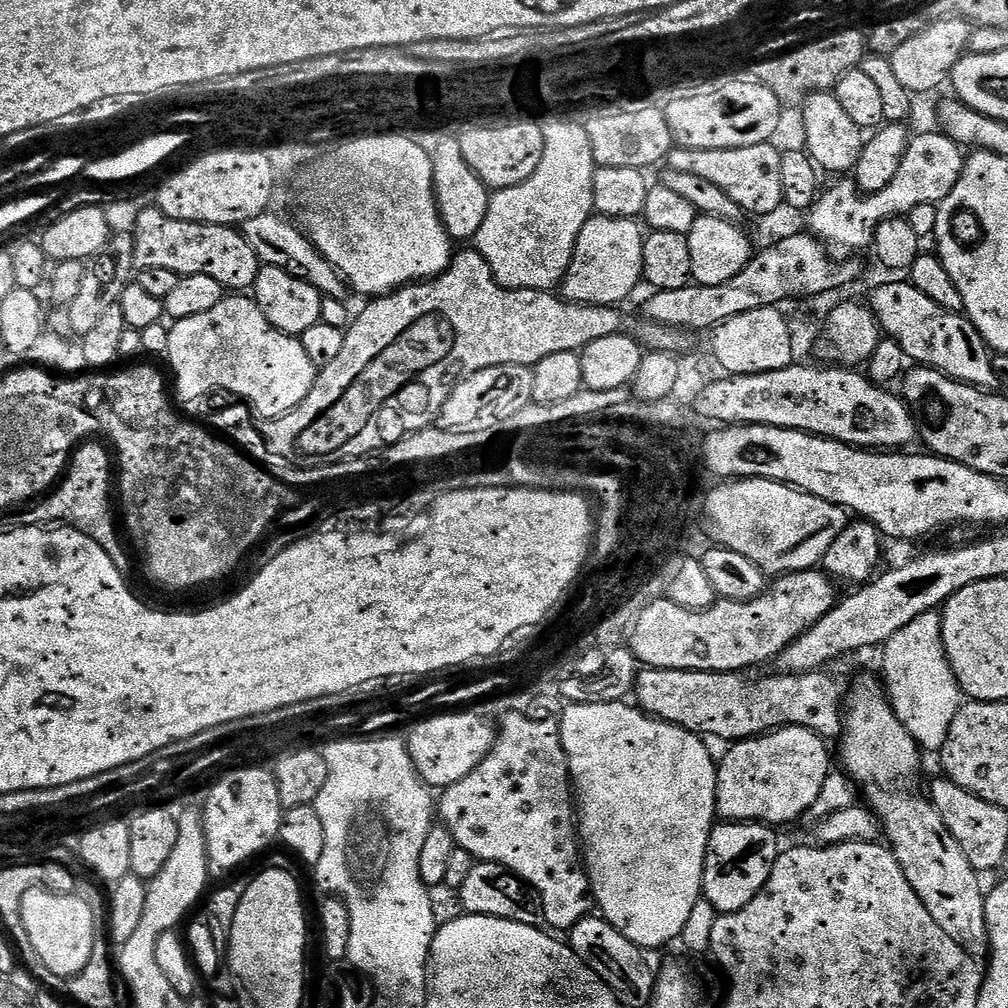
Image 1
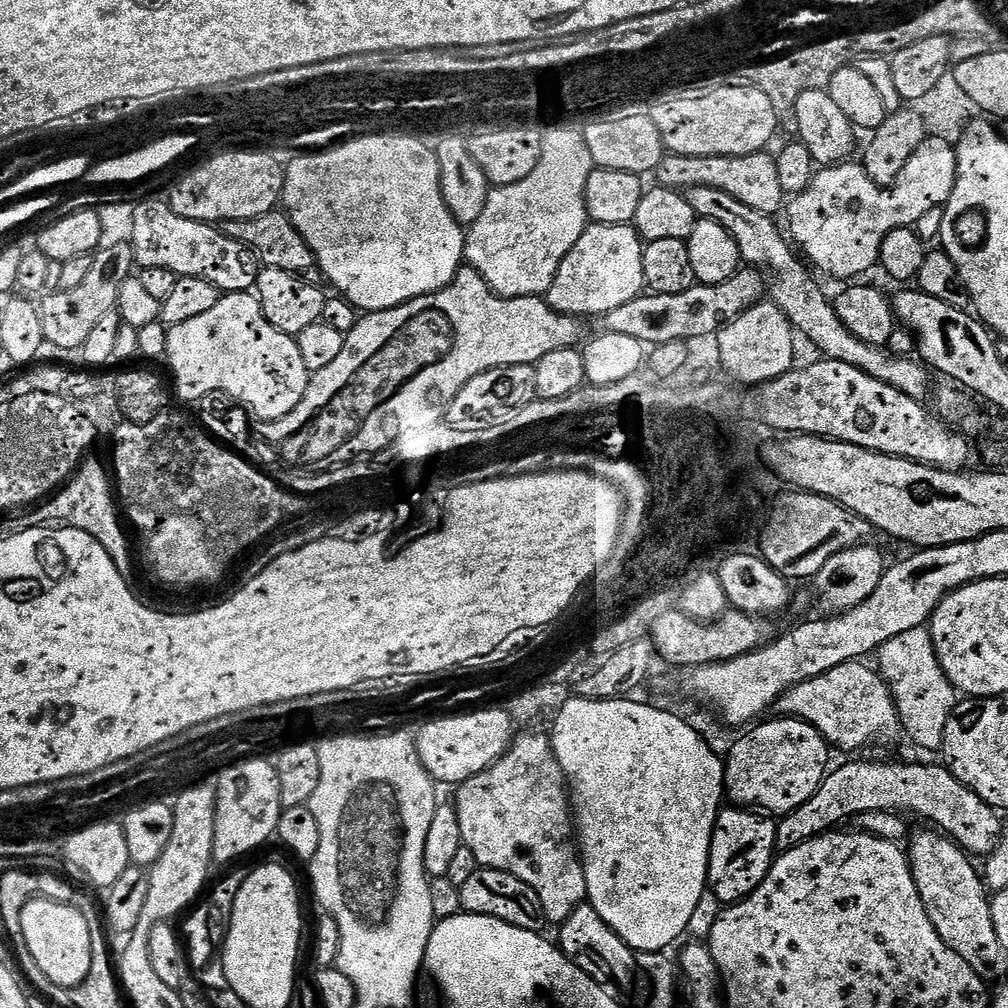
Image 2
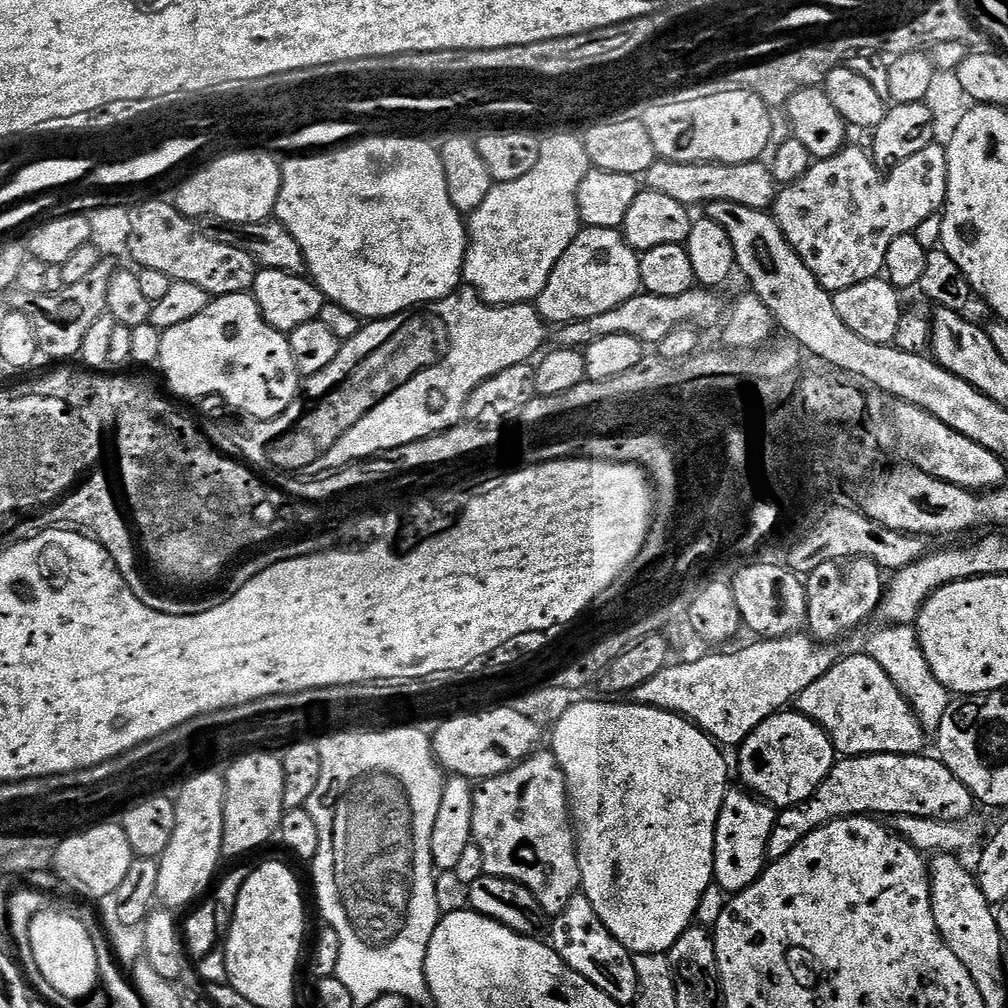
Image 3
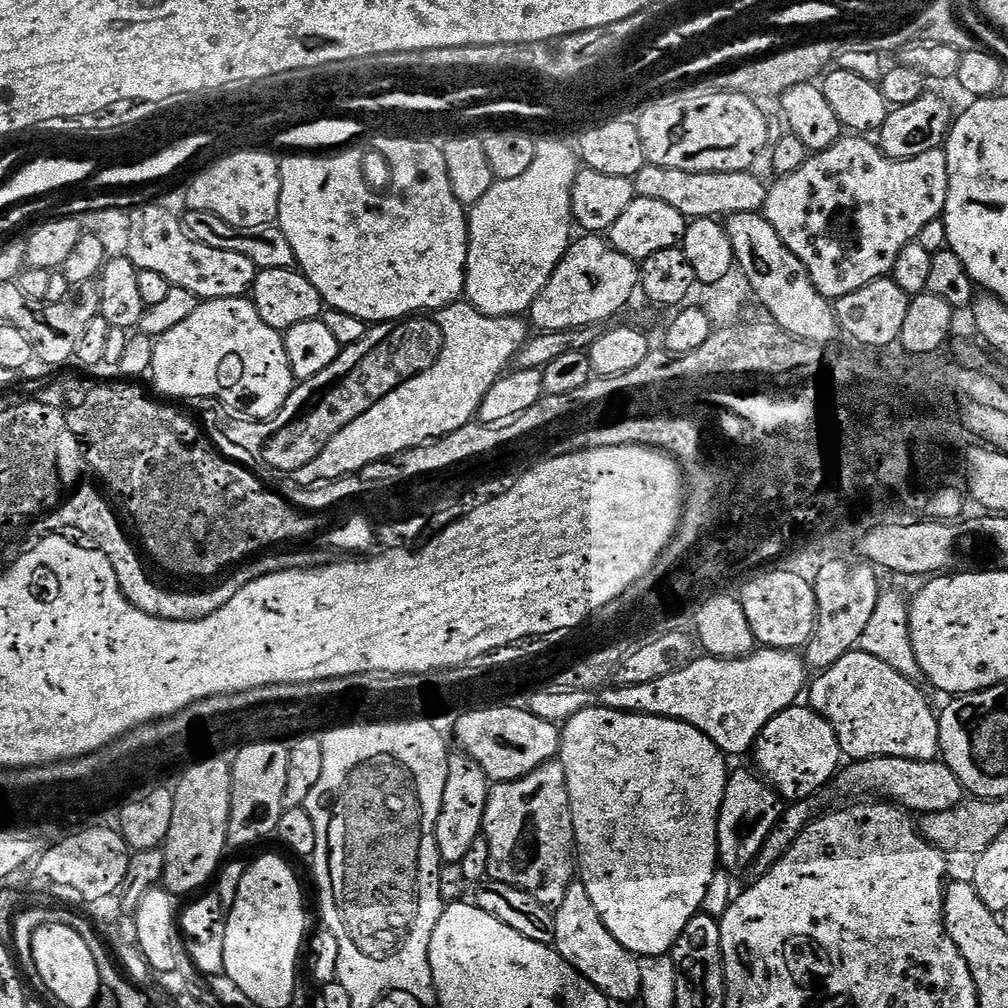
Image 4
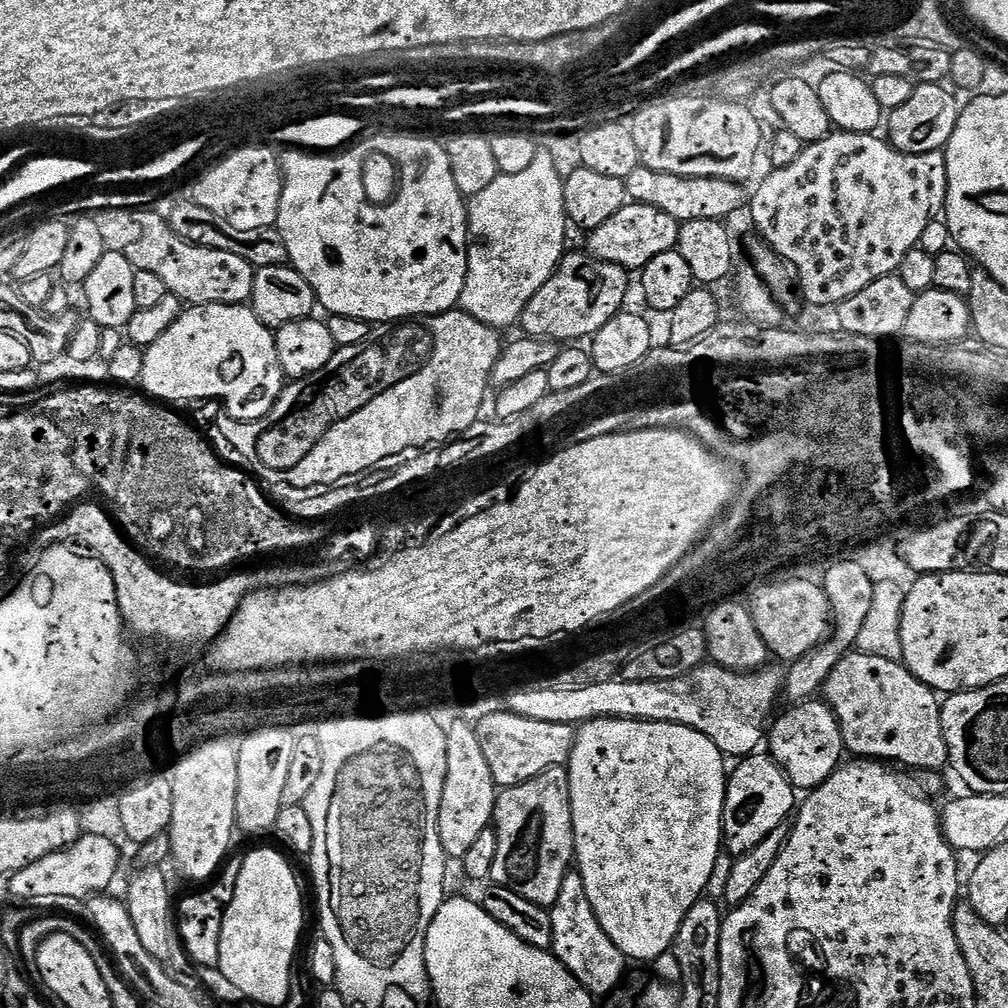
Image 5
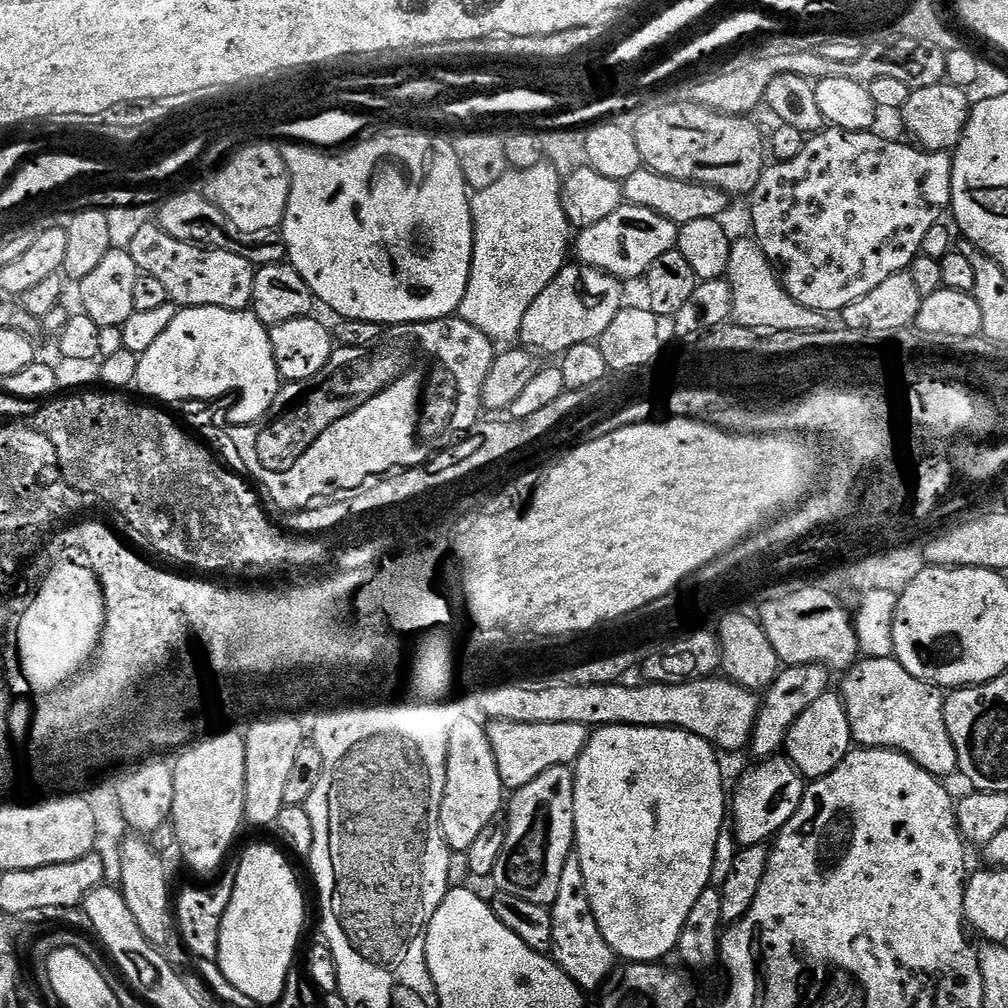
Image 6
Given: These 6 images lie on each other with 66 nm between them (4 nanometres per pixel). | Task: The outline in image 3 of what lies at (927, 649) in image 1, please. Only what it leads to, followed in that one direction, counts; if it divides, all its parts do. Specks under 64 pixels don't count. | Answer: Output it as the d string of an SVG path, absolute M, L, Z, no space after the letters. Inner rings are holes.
M907 624L883 627L869 638L866 654L874 658L874 662L878 662L878 666L882 666L882 670L890 674L890 680L902 690L925 733L935 733L942 722L942 714L946 714L950 703L949 690L942 686L942 682L938 682L938 678L934 678L934 670L930 670L930 662L926 662L926 654L922 652L920 635L915 627Z

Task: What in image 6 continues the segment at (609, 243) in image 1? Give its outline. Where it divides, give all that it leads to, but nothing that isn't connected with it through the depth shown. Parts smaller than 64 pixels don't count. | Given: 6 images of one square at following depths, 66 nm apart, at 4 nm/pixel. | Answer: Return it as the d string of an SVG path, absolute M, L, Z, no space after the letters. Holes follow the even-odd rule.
M565 263L546 290L530 302L530 310L526 310L526 318L522 318L519 343L536 354L563 354L570 350L570 346L599 341L600 336L606 334L606 326L614 322L625 303L624 292L620 288L623 288L621 281L608 272L591 268L589 264Z

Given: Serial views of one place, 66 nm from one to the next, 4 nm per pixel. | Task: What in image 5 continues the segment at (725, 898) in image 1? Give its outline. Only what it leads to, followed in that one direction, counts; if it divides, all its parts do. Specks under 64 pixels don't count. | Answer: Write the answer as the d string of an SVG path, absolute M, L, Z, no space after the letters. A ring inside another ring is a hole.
M760 755L743 757L737 763L740 765L728 772L724 799L723 847L727 855L733 858L754 850L754 846L758 846L758 842L762 842L766 834L771 834L773 830L778 830L778 826L786 823L798 804L797 789L793 788L783 770L774 763L771 755Z

